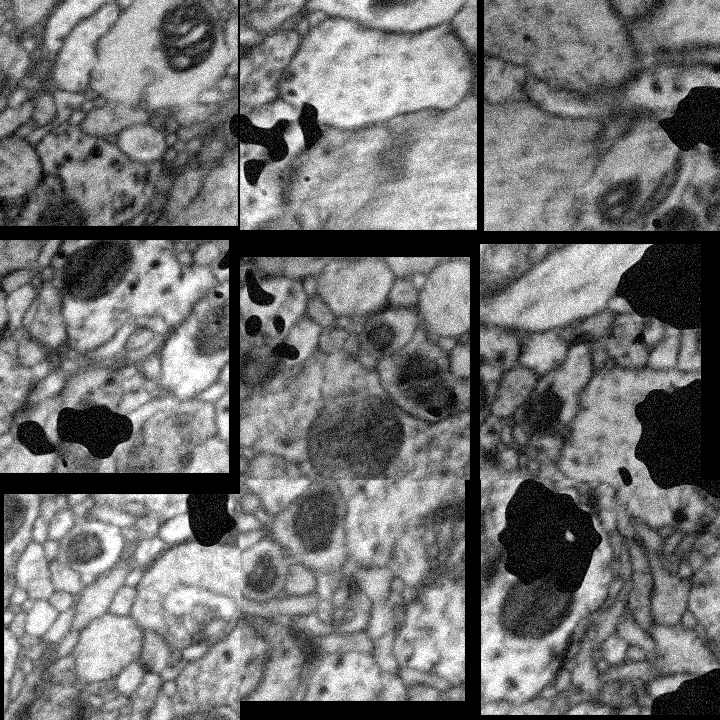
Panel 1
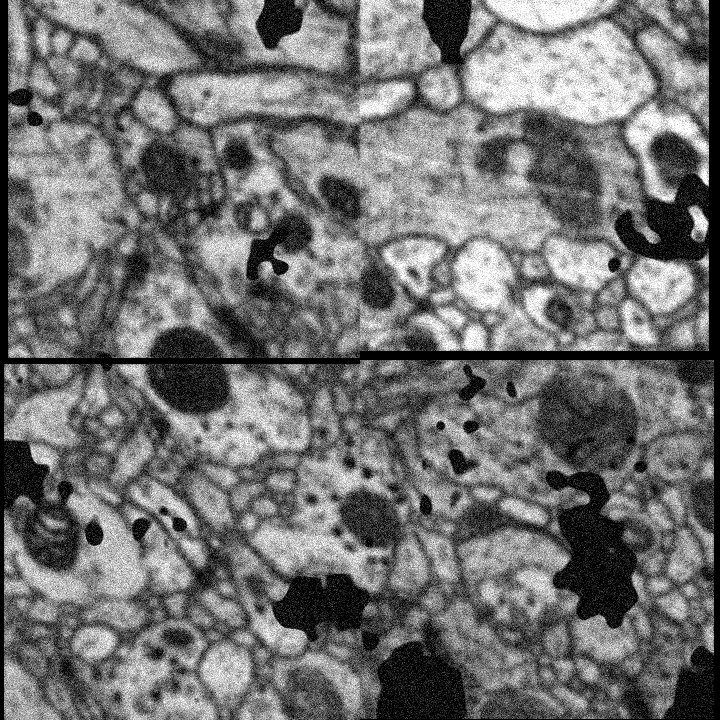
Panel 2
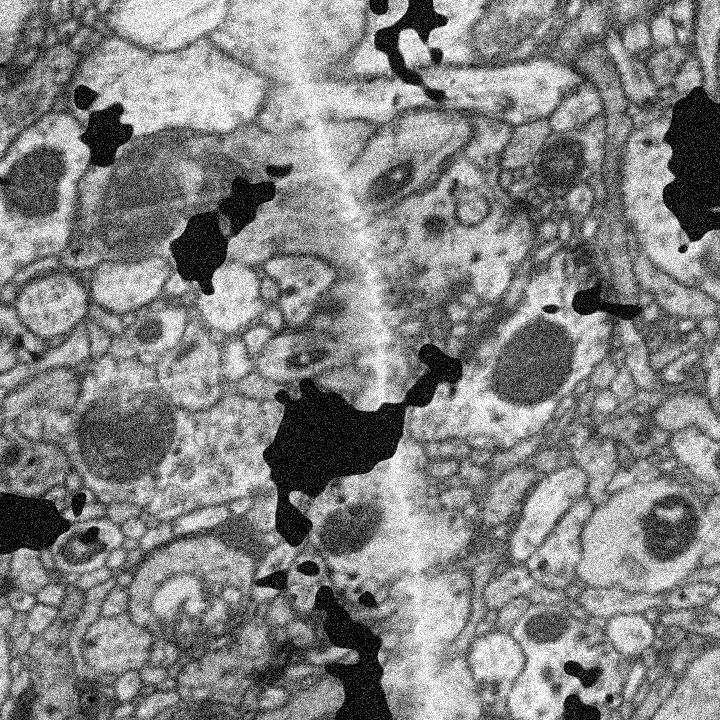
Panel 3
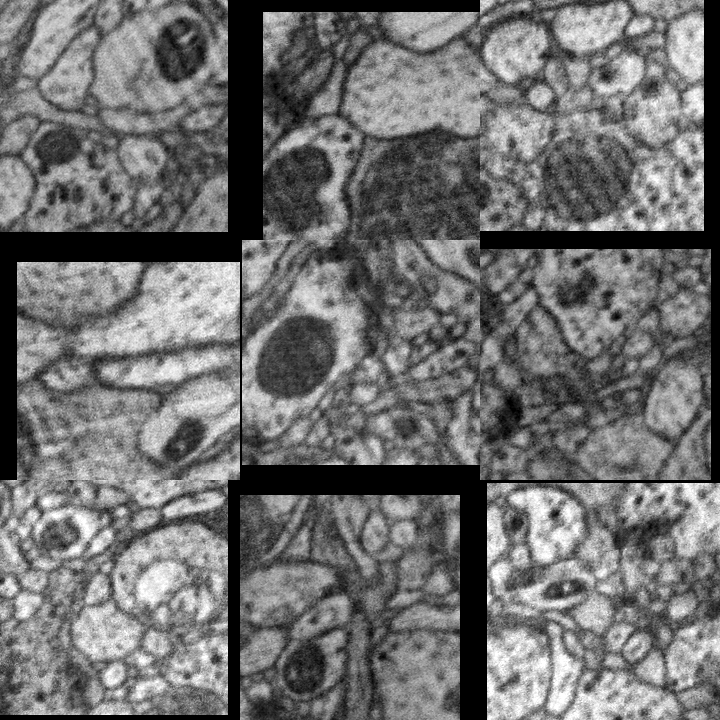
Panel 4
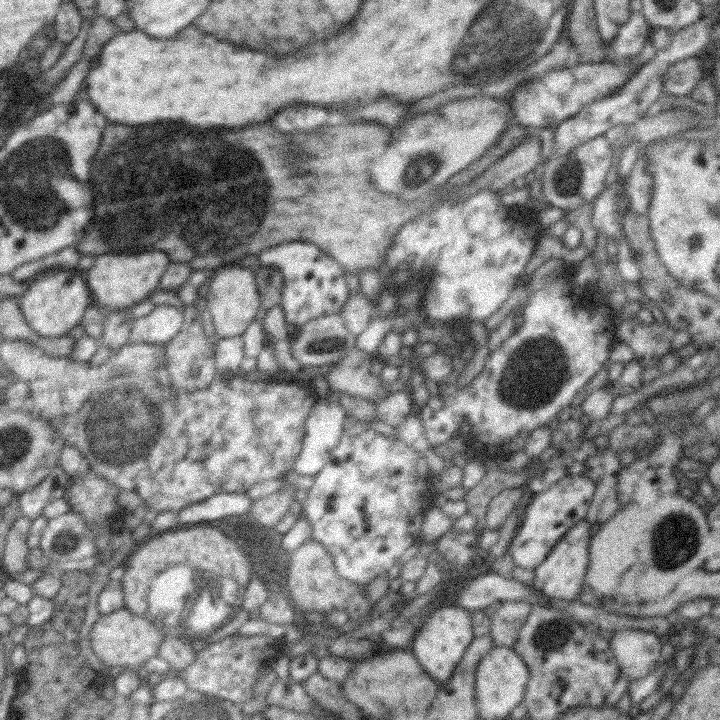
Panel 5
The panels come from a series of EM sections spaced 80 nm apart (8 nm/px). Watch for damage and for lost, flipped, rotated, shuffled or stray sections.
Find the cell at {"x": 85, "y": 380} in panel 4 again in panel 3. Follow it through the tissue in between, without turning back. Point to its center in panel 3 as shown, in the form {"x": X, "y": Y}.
{"x": 285, "y": 109}

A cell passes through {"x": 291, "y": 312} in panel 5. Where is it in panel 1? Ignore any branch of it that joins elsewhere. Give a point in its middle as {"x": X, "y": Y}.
{"x": 279, "y": 486}

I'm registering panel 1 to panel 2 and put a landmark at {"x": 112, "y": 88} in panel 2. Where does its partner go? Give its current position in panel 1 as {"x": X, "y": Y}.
{"x": 594, "y": 335}

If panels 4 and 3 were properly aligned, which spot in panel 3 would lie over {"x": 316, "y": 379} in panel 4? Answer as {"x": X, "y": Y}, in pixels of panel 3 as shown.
{"x": 552, "y": 386}

